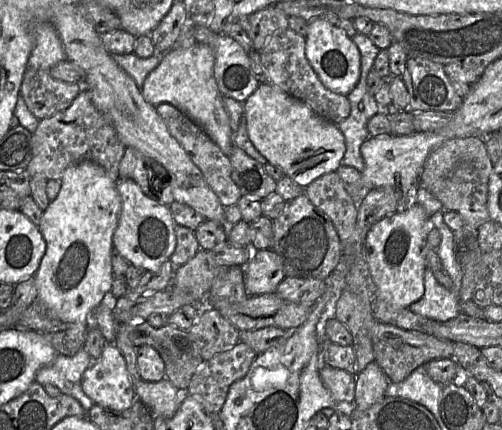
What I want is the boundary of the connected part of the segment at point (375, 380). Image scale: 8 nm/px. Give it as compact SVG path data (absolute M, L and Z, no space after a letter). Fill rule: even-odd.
M376 362L369 363L357 373L355 398L353 404L357 410L364 410L385 397L390 380Z

